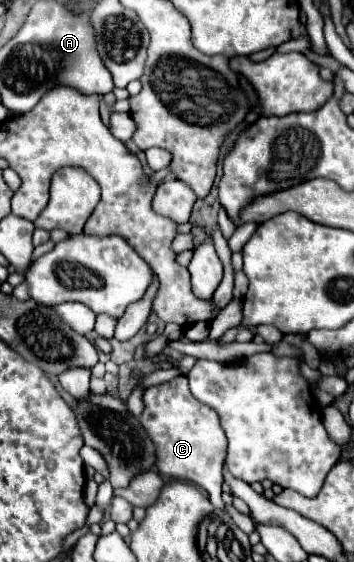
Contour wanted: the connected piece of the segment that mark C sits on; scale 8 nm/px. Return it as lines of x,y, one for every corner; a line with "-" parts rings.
184,375
148,387
144,391
144,411
138,417
142,429
146,429
150,441
156,447
156,467
164,477
180,479
198,485
208,493
214,507
224,509
222,501
222,465
226,457
226,435
220,427
220,419
202,401
194,399

